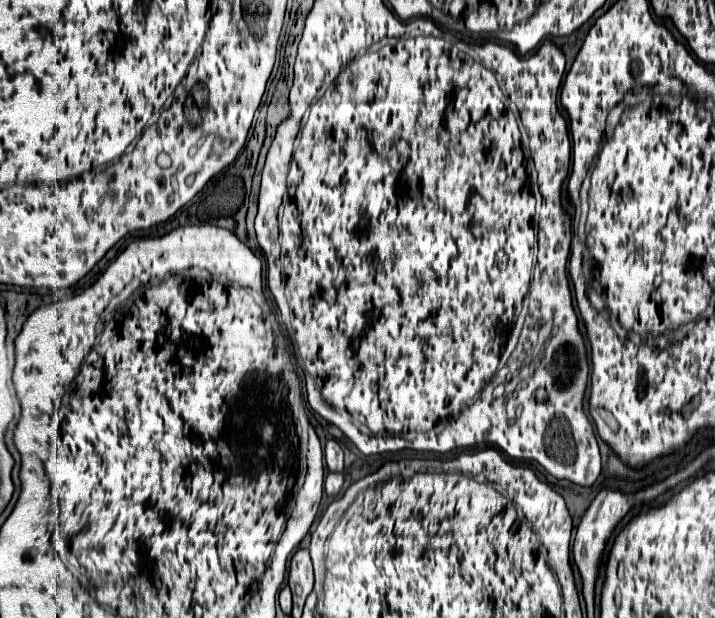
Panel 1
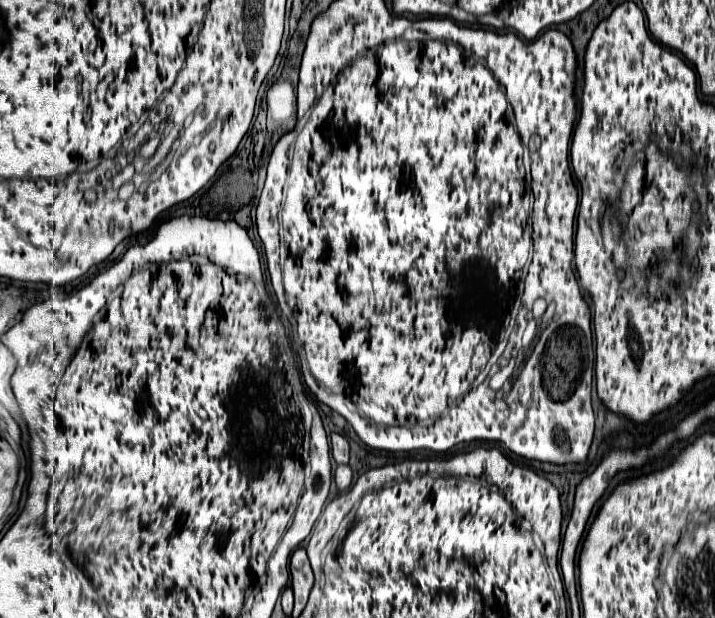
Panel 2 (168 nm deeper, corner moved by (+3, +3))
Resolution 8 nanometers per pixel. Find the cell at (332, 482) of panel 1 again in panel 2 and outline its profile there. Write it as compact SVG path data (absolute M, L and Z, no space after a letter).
M337 466L335 470L335 482L337 482L337 488L339 490L347 490L351 486L351 480L353 480L353 472L349 466Z

